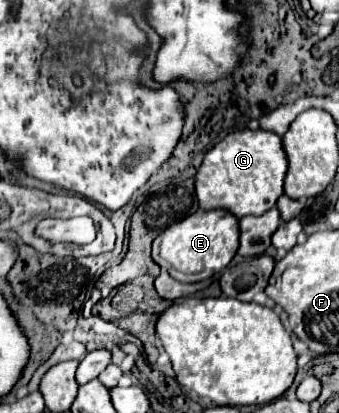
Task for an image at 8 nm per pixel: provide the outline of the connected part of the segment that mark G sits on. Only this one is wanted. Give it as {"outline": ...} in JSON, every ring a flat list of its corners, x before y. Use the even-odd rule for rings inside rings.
{"outline":[[235,131,211,147,195,175,195,195,199,209,225,209,237,219,245,215,263,215,283,195,283,179,287,173,287,155,281,137,271,131]]}

